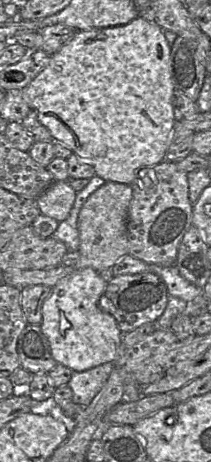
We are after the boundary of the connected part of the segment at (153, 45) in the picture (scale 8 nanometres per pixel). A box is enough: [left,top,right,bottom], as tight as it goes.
[22,16,176,185]

